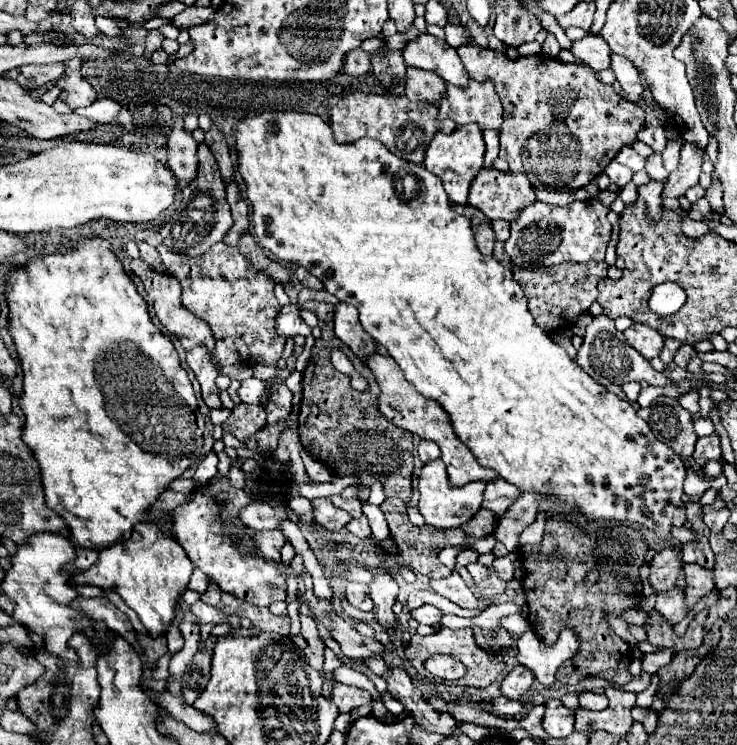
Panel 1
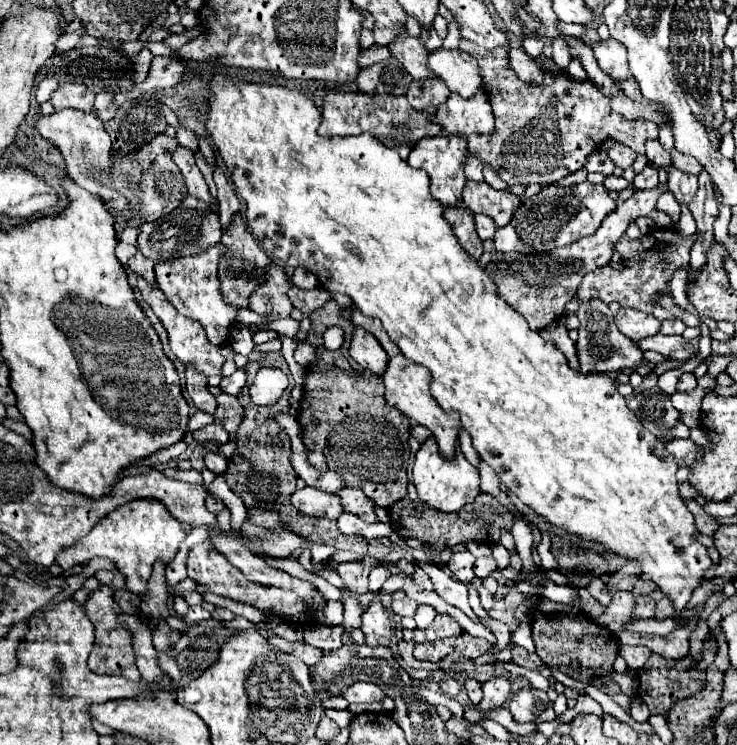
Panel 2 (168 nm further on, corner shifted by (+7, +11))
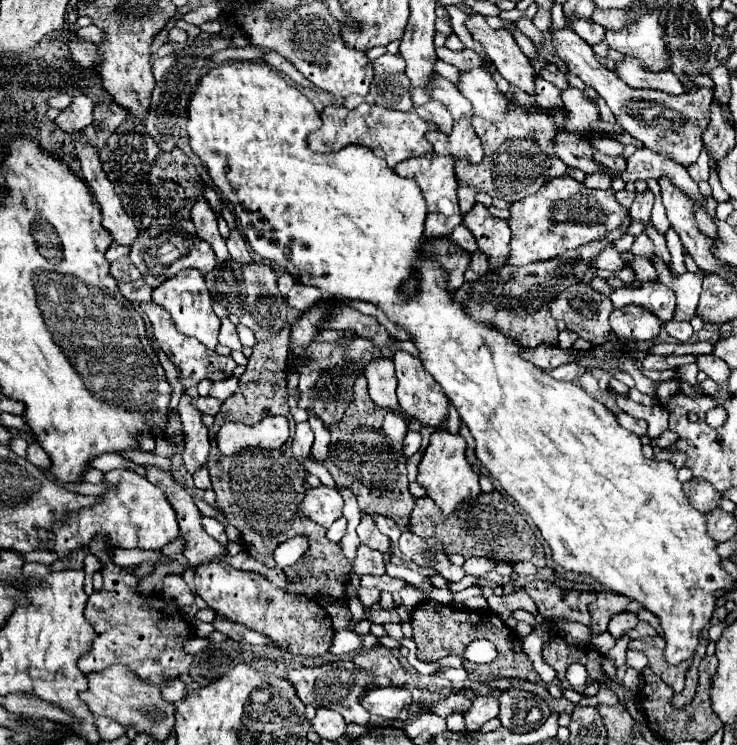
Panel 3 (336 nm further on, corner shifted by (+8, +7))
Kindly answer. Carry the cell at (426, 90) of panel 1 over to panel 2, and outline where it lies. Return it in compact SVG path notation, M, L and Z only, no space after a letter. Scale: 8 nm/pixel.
M429 78L421 82L413 82L407 92L407 100L415 110L423 110L429 106L439 108L449 98L449 88L441 78Z

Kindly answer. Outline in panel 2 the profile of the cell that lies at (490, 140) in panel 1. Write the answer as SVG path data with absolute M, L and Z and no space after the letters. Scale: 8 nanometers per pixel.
M469 156L469 158L467 158L467 164L465 164L465 176L467 176L467 180L483 182L483 164L481 164L479 158L475 158L475 156Z

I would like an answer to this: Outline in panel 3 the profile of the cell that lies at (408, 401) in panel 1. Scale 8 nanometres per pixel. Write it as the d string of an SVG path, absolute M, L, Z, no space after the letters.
M396 352L392 360L396 364L396 378L398 378L396 394L398 394L400 410L424 426L440 428L448 416L448 398L444 396L442 388L436 384L436 380L432 380L432 376L428 376L428 372L424 372L420 360L416 360L412 354Z

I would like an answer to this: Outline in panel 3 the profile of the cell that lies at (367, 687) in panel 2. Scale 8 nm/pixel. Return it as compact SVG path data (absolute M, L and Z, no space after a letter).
M372 688L366 692L366 696L360 700L360 704L376 716L382 718L398 718L398 712L412 704L412 696L406 688Z

